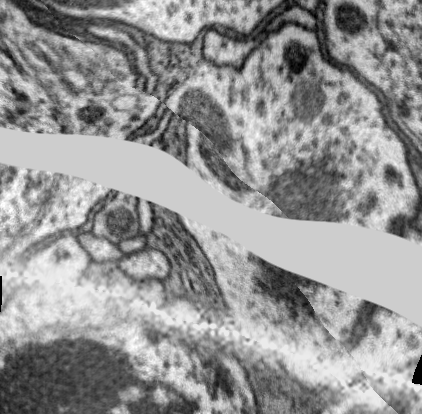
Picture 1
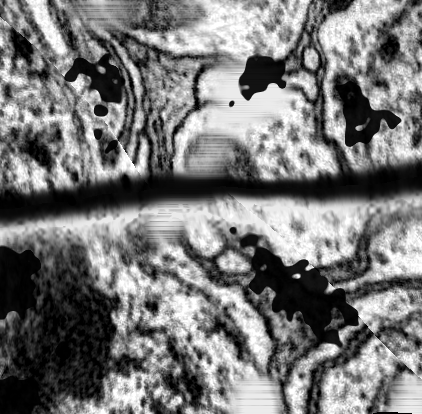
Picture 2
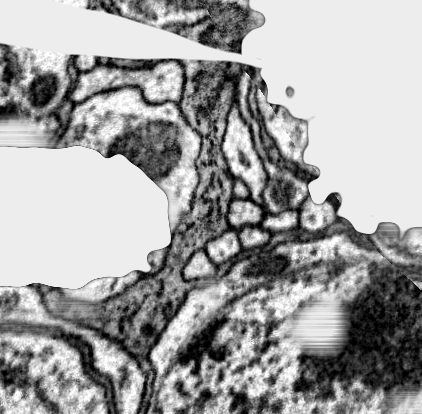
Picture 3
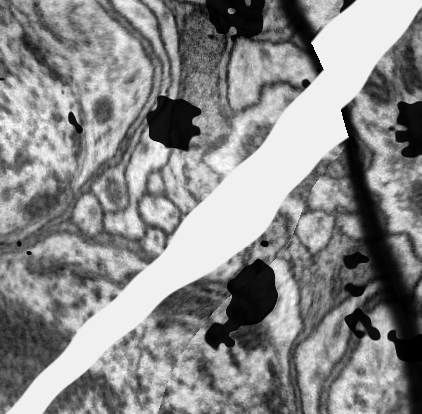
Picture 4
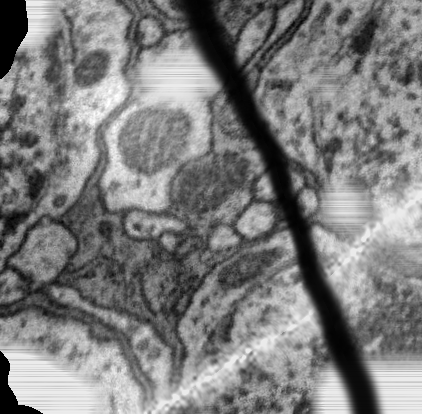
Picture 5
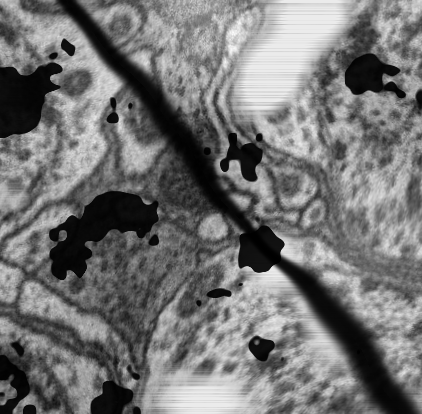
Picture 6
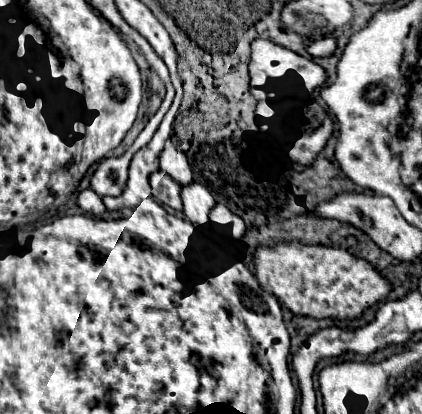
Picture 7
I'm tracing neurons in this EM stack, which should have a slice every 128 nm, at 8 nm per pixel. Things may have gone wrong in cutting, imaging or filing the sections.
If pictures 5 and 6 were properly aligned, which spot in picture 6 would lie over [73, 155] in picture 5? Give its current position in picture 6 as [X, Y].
[75, 149]

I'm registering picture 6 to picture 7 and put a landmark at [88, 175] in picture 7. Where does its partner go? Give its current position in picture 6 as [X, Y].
[318, 179]

